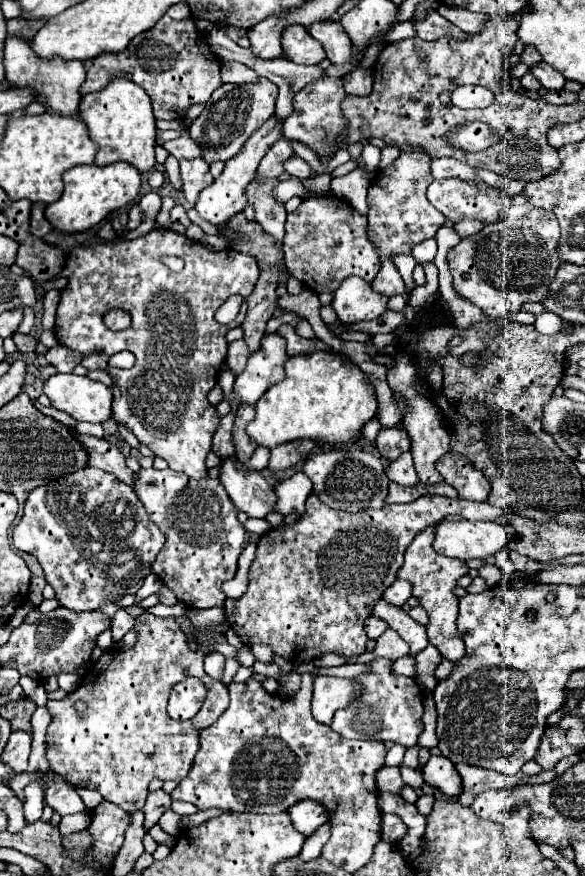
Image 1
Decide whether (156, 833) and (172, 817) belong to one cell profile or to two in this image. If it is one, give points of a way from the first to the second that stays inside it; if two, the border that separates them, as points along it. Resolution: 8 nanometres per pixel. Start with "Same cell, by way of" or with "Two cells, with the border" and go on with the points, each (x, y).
Two cells, with the border (158, 824), (160, 825), (160, 828), (164, 830), (164, 832), (167, 832), (168, 834), (171, 834), (173, 837), (176, 838)

